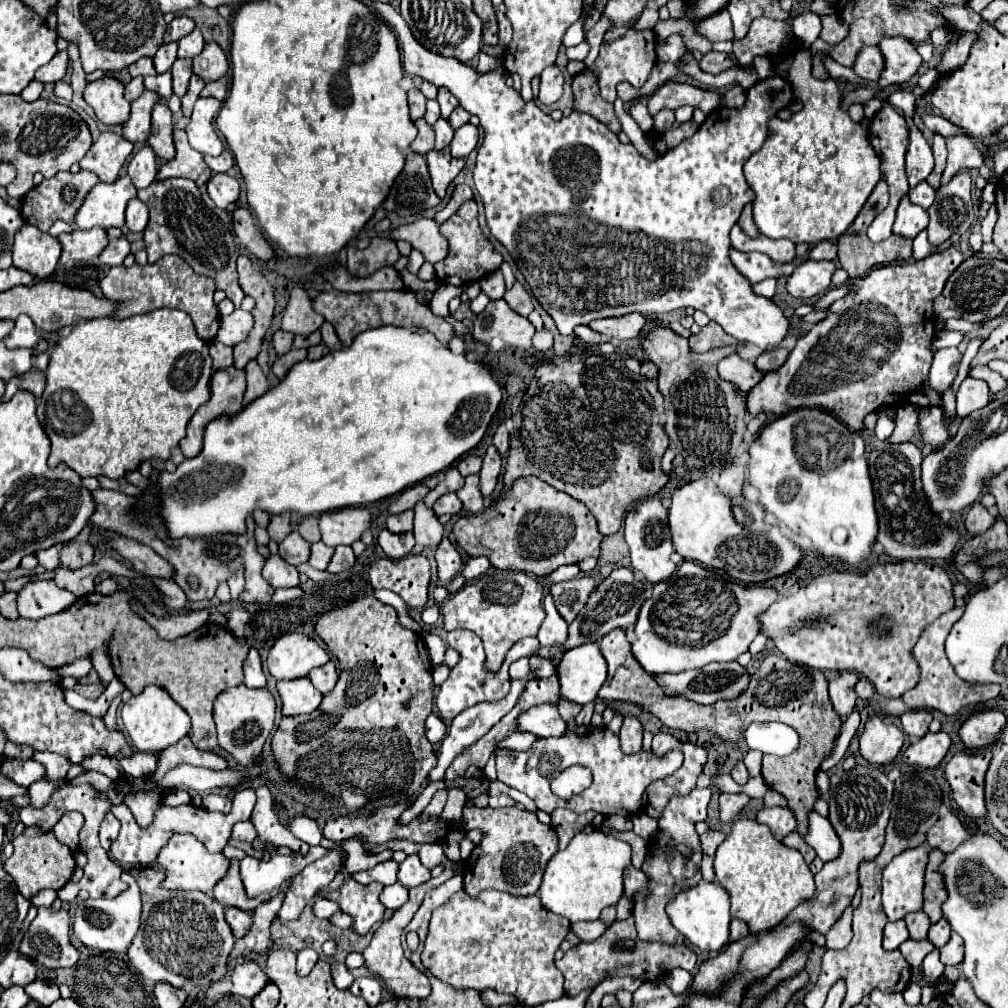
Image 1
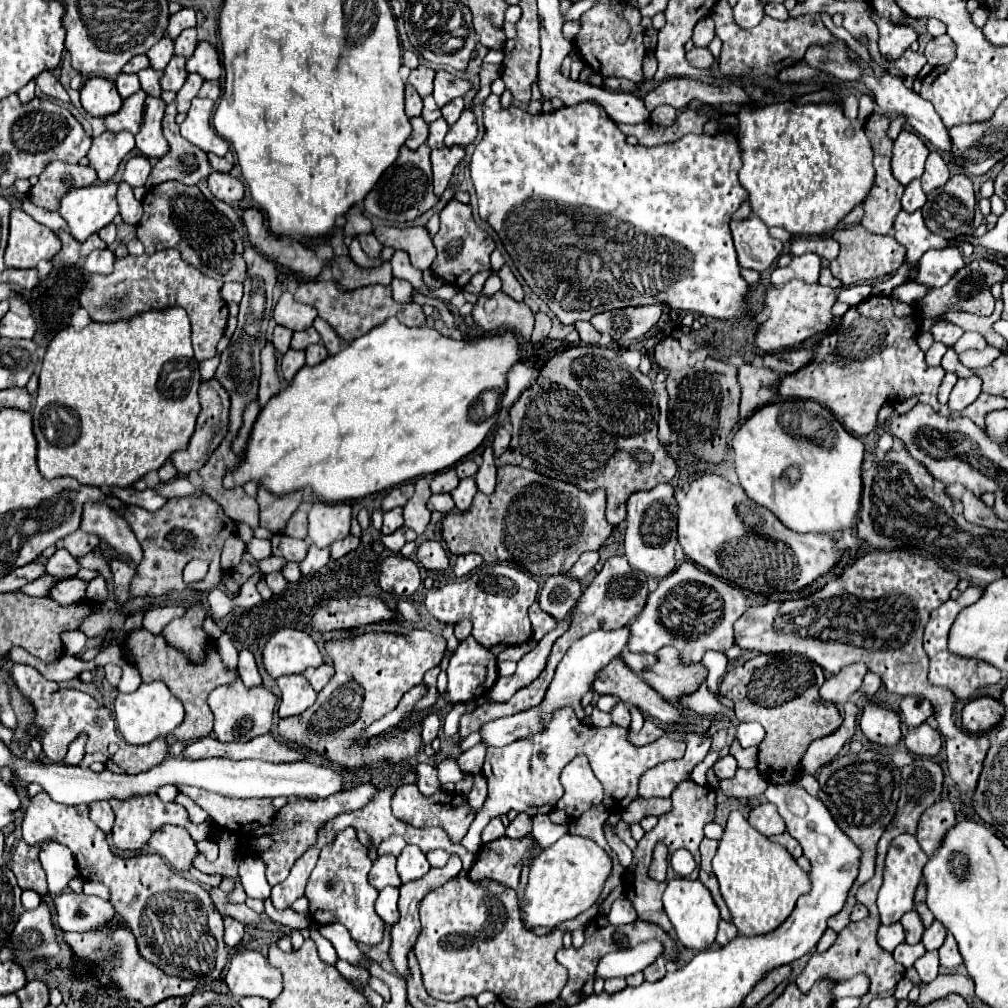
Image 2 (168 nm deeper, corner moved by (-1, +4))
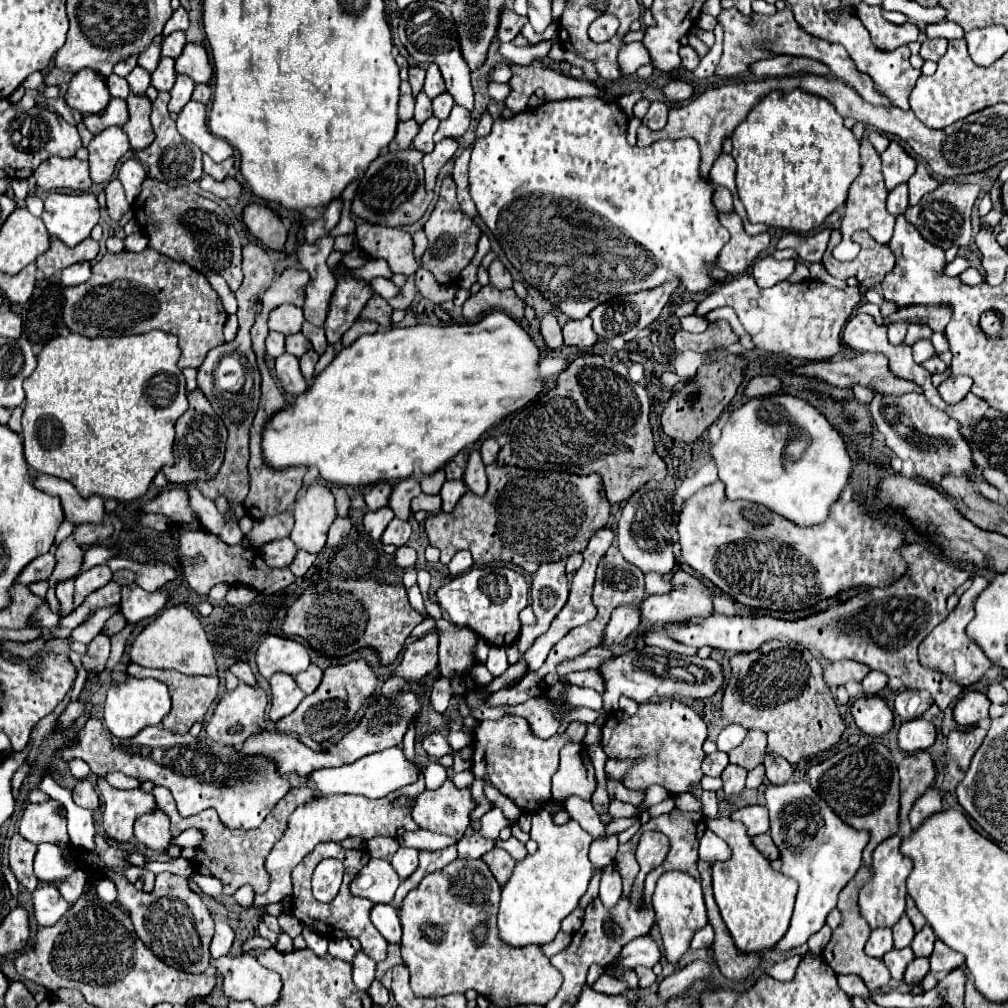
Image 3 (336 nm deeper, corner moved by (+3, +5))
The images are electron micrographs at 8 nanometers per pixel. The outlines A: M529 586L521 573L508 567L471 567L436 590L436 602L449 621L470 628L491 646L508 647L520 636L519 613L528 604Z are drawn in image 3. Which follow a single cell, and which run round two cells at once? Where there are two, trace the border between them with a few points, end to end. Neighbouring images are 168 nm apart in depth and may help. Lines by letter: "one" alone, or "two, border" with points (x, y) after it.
A: one

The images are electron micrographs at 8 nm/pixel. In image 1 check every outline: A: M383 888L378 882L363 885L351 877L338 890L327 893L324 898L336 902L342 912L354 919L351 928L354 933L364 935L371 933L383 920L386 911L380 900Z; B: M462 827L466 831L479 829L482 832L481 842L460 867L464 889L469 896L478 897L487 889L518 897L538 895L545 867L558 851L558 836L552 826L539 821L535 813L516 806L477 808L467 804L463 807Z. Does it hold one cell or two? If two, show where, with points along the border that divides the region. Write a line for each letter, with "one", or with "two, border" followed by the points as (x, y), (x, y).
A: one
B: one

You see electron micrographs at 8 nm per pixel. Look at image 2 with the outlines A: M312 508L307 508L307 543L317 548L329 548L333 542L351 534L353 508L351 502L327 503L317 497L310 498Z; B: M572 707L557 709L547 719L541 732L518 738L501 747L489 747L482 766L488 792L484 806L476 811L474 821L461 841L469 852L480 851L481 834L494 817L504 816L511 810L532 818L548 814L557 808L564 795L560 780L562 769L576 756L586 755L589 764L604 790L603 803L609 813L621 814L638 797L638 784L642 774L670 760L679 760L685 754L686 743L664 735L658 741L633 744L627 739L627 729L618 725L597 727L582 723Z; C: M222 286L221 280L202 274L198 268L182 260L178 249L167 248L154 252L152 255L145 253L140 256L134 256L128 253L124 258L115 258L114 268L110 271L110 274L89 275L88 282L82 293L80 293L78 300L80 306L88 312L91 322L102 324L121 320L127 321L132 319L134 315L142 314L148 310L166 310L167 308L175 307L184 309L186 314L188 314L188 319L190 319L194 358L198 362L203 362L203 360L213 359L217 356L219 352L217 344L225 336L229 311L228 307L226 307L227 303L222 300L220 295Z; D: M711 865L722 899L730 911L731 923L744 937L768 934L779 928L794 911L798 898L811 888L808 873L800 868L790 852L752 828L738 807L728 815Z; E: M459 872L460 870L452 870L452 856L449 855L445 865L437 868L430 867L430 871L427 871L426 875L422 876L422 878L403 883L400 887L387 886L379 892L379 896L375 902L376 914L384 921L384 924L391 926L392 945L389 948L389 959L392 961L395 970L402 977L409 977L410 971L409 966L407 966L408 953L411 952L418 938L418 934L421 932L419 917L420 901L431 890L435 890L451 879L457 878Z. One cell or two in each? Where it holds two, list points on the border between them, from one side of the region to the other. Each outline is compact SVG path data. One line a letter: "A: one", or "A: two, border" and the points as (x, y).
A: one
B: one
C: one
D: one
E: two, border (399, 887), (396, 903), (398, 921), (391, 926)

